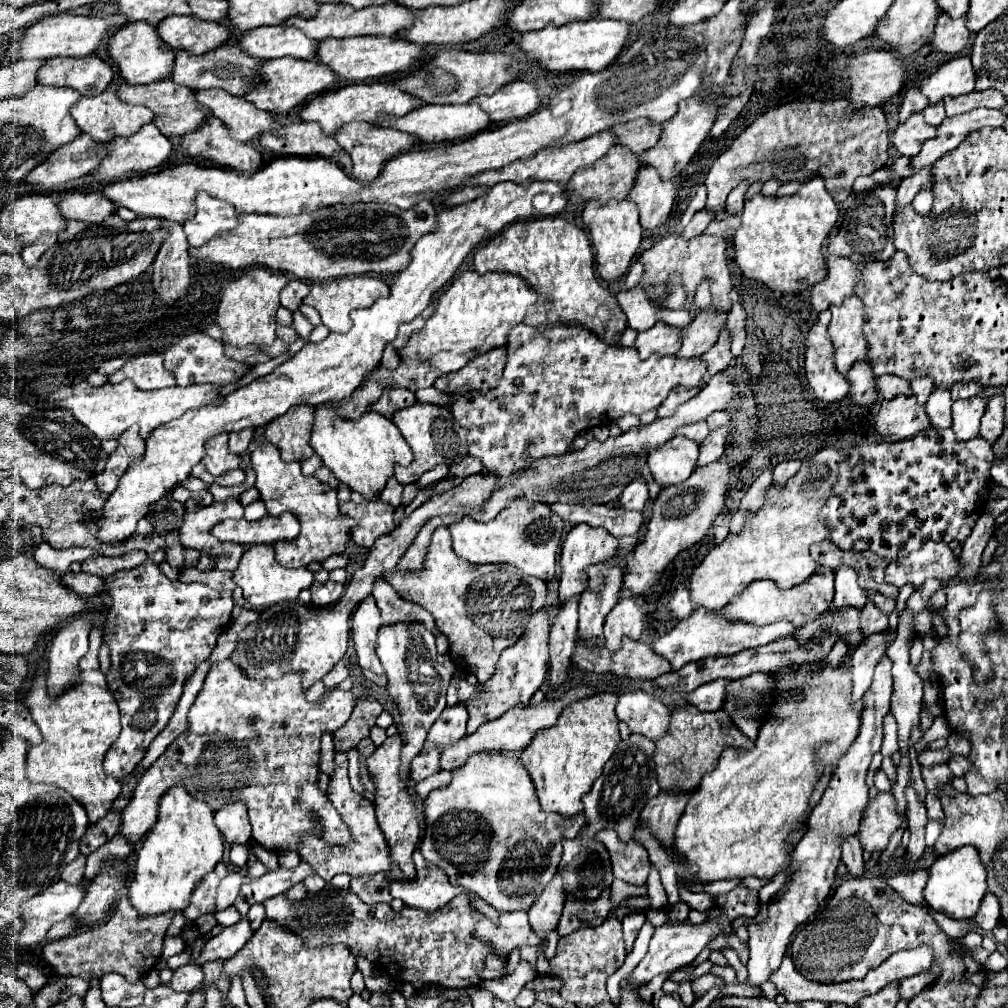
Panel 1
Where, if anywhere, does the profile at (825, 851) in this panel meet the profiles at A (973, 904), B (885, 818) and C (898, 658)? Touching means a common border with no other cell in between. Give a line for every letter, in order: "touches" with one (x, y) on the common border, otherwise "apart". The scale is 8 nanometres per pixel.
A: apart
B: touches (862, 817)
C: touches (892, 682)

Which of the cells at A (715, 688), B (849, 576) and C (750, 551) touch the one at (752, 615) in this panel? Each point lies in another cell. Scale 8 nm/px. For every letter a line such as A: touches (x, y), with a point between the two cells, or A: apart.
A: apart
B: touches (834, 590)
C: touches (772, 582)

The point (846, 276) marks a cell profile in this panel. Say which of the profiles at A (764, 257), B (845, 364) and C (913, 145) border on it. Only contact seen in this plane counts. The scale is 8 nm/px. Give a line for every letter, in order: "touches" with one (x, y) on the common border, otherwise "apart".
A: touches (826, 273)
B: touches (841, 302)
C: apart

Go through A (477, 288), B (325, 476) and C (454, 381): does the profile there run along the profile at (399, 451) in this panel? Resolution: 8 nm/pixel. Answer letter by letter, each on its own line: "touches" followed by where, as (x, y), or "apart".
A: touches (348, 417)
B: touches (332, 472)
C: apart

